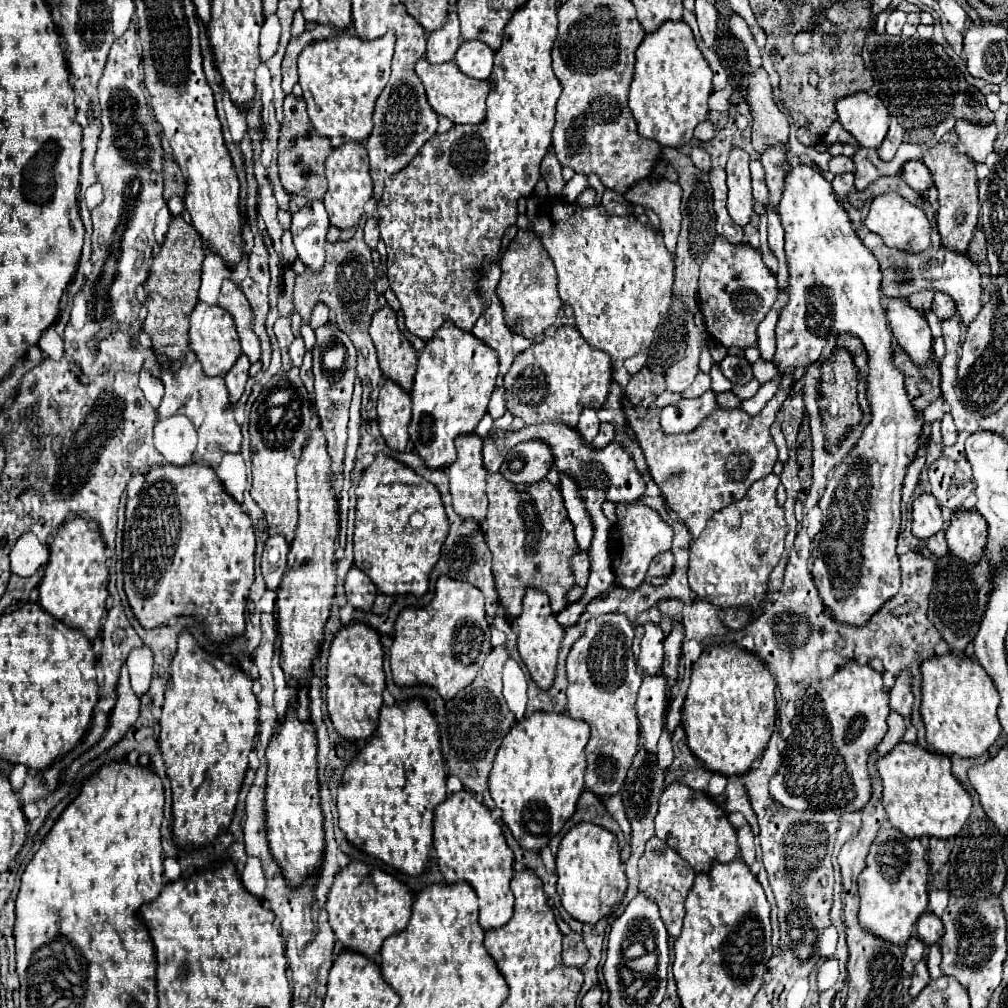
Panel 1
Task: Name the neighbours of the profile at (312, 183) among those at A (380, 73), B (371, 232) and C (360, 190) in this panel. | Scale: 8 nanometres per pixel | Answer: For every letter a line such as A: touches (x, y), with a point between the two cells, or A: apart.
A: touches (313, 125)
B: apart
C: touches (325, 175)

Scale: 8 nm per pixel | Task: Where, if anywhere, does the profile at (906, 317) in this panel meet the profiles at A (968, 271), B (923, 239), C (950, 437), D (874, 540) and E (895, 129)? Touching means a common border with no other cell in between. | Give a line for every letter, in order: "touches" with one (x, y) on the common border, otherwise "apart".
A: touches (899, 298)
B: apart
C: apart
D: touches (889, 327)
E: apart

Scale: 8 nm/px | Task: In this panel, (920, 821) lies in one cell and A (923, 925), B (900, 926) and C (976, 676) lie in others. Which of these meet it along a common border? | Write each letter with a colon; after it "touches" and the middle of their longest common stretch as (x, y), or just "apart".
A: apart
B: touches (901, 831)
C: touches (938, 753)

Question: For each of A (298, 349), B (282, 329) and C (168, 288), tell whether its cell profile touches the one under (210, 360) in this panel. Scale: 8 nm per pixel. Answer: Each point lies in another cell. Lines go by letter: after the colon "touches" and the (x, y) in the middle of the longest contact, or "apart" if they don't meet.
A: apart
B: apart
C: touches (189, 325)

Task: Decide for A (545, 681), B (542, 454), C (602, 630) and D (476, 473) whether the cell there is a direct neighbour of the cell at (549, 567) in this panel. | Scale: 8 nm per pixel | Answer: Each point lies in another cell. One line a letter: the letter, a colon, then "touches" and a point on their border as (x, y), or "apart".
A: touches (544, 593)
B: touches (518, 483)
C: apart
D: touches (487, 498)

